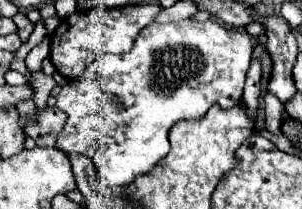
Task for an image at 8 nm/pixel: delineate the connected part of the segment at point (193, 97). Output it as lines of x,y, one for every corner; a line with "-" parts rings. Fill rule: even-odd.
193,18
169,22
169,24
149,24
143,28
127,54
113,56
105,54
97,58
89,68
77,78
67,82
59,96
57,106
69,116
65,128
57,138
57,148
67,154
91,156
97,172
97,182
107,188
127,186
139,174
151,172
151,168
167,156
169,128
179,120
201,118
213,104
221,108
231,108
241,100
245,72
249,68
251,52
255,42
265,42
265,38
251,38
235,28
225,28
215,20
197,22
-
113,96
119,96
121,106
115,104

